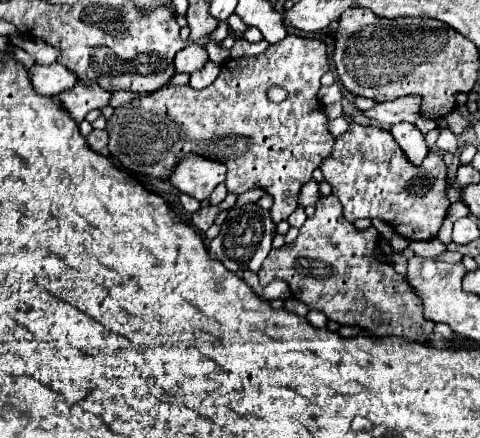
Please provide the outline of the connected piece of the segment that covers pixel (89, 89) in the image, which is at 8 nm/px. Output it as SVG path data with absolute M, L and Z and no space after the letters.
M78 81L74 89L62 93L58 99L64 105L64 109L70 111L70 115L76 119L76 123L82 123L88 111L108 107L110 97L112 97L112 93L104 91L98 83Z

